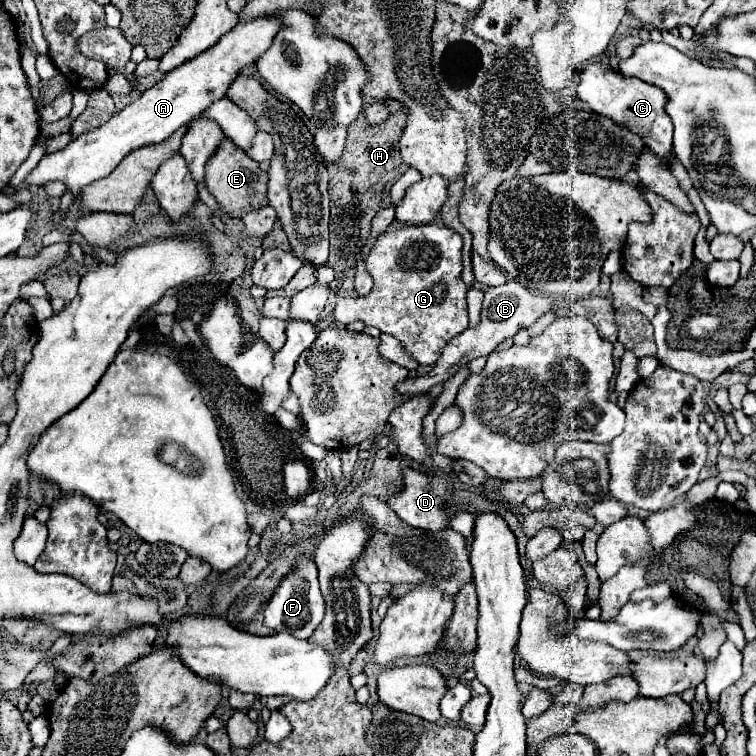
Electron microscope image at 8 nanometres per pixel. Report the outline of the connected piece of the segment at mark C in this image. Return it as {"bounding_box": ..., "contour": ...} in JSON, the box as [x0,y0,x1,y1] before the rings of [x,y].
{"bounding_box":[578,64,674,164],"contour":[[[590,64],[586,70],[580,72],[580,86],[578,86],[578,96],[582,102],[586,102],[592,112],[600,116],[608,116],[612,122],[628,128],[630,132],[638,134],[642,142],[648,146],[650,152],[666,160],[666,164],[674,162],[674,152],[672,152],[672,120],[666,112],[666,102],[668,96],[664,90],[644,84],[642,80],[630,80],[630,78],[620,78],[618,72],[614,72],[610,66],[604,64]]]}

